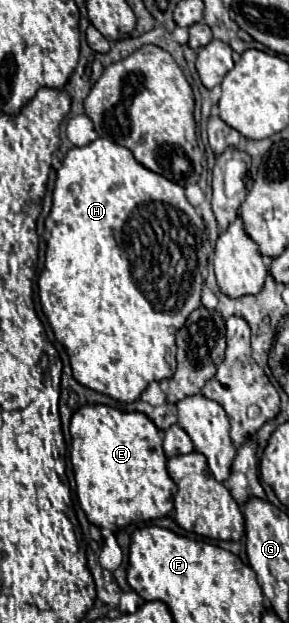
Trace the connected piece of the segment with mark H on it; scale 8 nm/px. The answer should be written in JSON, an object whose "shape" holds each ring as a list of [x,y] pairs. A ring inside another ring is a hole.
{"shape":[[[96,138],[88,146],[72,148],[64,158],[62,168],[58,170],[54,202],[52,202],[50,216],[46,218],[46,242],[48,242],[46,266],[38,276],[40,302],[48,322],[52,324],[55,339],[60,344],[64,344],[70,356],[74,378],[80,384],[96,392],[108,394],[120,402],[134,402],[136,398],[140,398],[140,394],[150,382],[154,380],[160,382],[162,378],[170,378],[176,366],[176,342],[174,342],[176,332],[184,326],[188,314],[200,306],[200,290],[202,290],[202,280],[204,280],[202,270],[206,268],[206,260],[210,252],[210,242],[204,230],[204,220],[196,212],[196,208],[186,200],[184,188],[162,178],[160,174],[154,174],[152,170],[146,170],[142,164],[134,162],[134,156],[130,154],[130,150],[106,138]]]}

